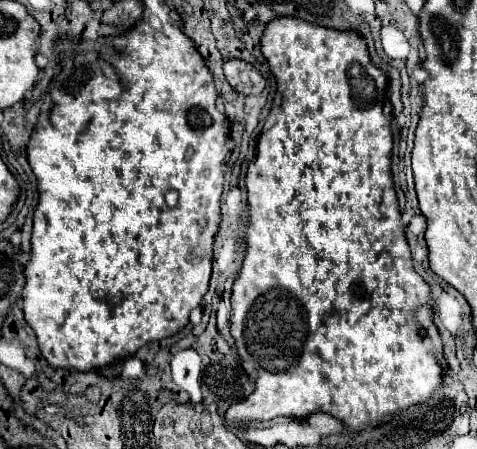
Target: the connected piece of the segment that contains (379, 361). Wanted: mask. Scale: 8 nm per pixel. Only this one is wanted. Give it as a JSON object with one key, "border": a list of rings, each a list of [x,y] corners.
{"border":[[[280,16],[268,22],[262,34],[260,50],[276,78],[276,94],[270,114],[264,122],[262,134],[258,138],[256,158],[250,162],[246,172],[246,190],[250,206],[250,216],[246,224],[246,254],[242,260],[242,270],[232,286],[230,318],[230,332],[236,340],[238,354],[244,362],[250,362],[258,370],[258,380],[256,390],[242,404],[230,408],[226,412],[226,418],[244,426],[252,420],[272,420],[276,416],[302,418],[314,410],[322,410],[342,420],[356,432],[362,430],[368,422],[382,418],[384,414],[394,414],[396,410],[404,410],[408,406],[424,402],[436,390],[436,386],[442,384],[442,368],[438,362],[442,358],[442,340],[432,322],[430,286],[420,274],[416,274],[412,266],[412,256],[404,236],[404,224],[400,220],[398,200],[392,182],[392,128],[390,120],[382,114],[388,78],[380,68],[372,64],[368,46],[356,30],[324,28],[318,24],[304,22],[300,18]]]}

